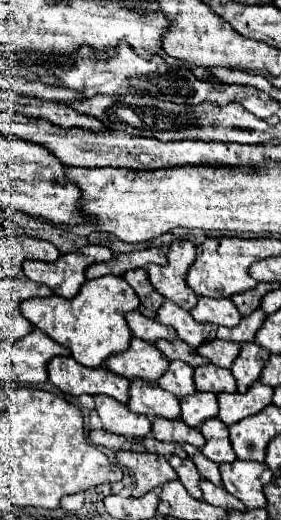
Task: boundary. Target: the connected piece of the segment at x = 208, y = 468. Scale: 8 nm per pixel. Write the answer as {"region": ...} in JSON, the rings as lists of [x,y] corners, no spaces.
{"region":[[[197,452],[191,460],[193,460],[193,464],[197,466],[197,470],[201,472],[203,478],[211,480],[215,486],[221,486],[221,474],[219,474],[219,468],[217,468],[215,462],[211,462],[209,458],[205,458],[201,452]]]}

